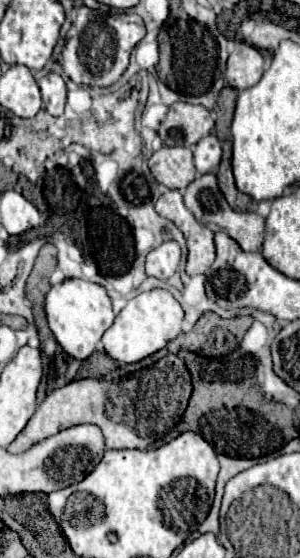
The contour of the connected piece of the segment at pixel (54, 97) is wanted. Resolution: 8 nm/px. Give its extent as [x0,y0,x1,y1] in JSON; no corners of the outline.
[38,74,66,116]

